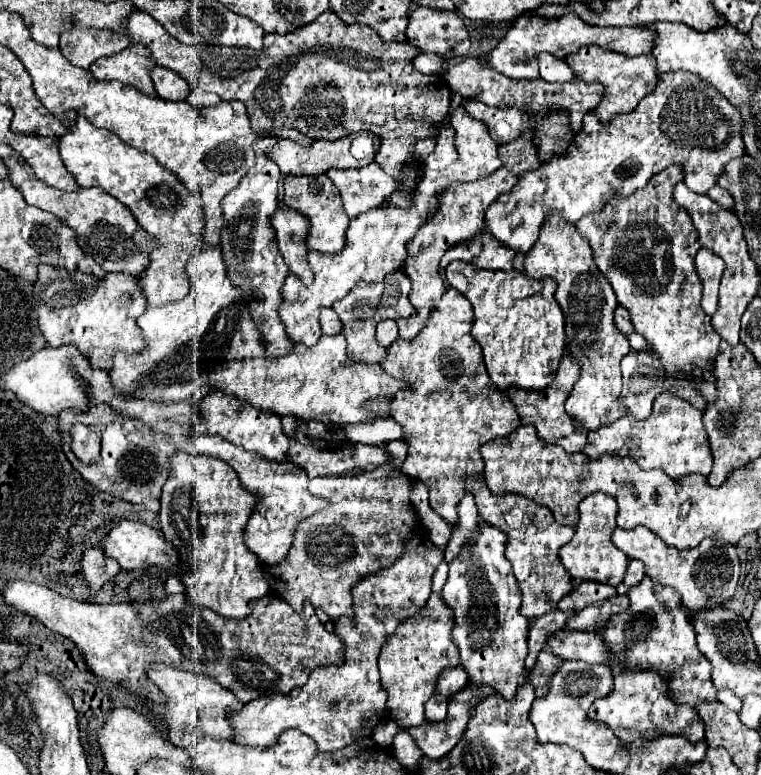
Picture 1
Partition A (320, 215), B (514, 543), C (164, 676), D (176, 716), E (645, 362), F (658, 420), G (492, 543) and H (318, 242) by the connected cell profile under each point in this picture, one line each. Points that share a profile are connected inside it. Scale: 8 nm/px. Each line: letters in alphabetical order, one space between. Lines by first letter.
A H
B
C D
E
F
G

